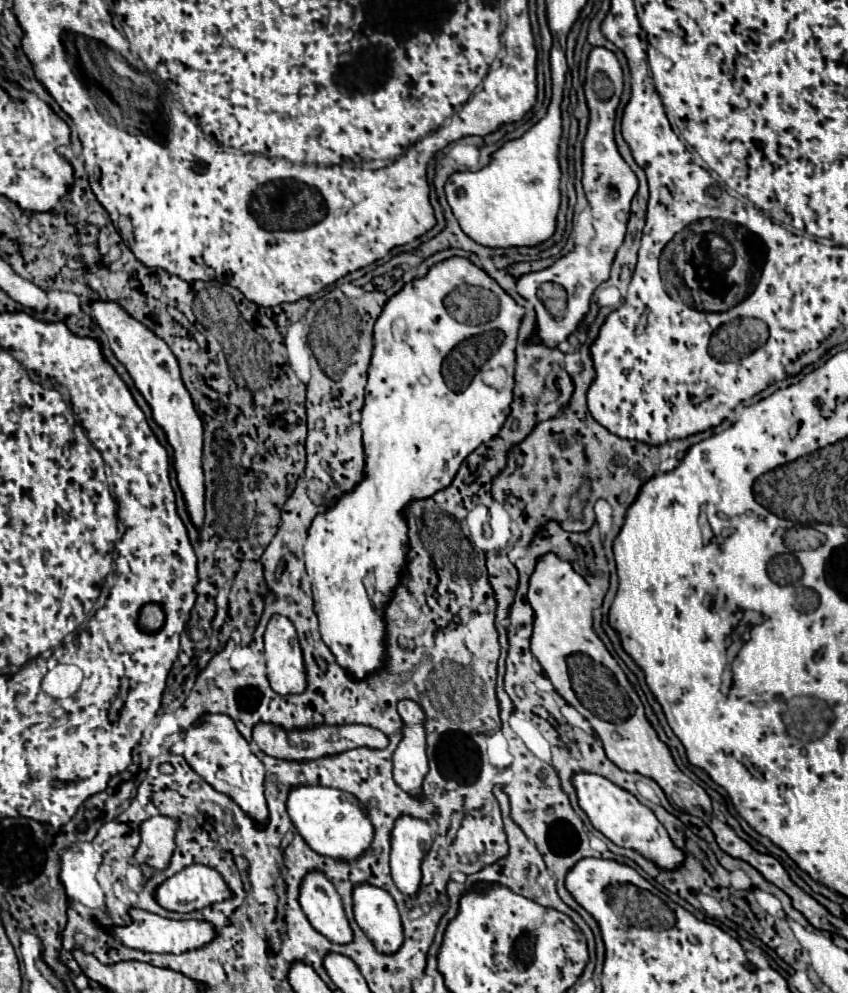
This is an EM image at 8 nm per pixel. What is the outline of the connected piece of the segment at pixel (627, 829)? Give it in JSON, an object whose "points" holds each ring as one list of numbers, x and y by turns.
{"points":[[576,772,570,778,576,796,578,796,578,806,588,814,592,826,602,832,608,840,612,840,616,846,624,846,624,848,632,848,640,854,644,854,646,858,650,858,656,866,666,868,666,870,674,870,678,864,682,864,684,854,682,850,678,850,666,828,656,820,656,816,652,814,650,808,646,808,644,804,640,804,636,800,636,796,632,796,630,792,626,792,624,788,616,786,614,782,610,782,608,778,600,776,600,774,588,774,588,772]]}

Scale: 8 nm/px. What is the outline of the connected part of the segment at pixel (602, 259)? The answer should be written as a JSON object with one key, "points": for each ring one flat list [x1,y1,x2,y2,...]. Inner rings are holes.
{"points":[[592,48,588,56,588,68,586,68,586,82,584,82,584,92,586,92,586,102,590,108,590,124,588,124,588,134,584,138,584,156,582,156,582,166,584,166,584,176,582,176,582,186,586,192,586,198,592,206,594,212,594,230,596,236,588,246,574,246,566,256,558,258,552,266,538,270,538,272,528,272,518,278,516,290,522,298,526,298,536,314,538,314,538,340,546,346,558,346,564,342,578,326,578,322,584,318,584,314,590,308,590,296,598,284,608,280,610,276,610,266,614,260,614,254,618,246,624,240,626,234,626,222,630,214,630,200,638,190,638,180,630,166,622,160,618,154,618,148,614,144,614,118,616,118,616,108,620,102,622,94,622,68,614,52,606,48],[542,282,558,282,560,286,566,288,568,292,568,306,566,314,556,320,550,316,550,312,544,308,540,298,536,296,536,288]]}

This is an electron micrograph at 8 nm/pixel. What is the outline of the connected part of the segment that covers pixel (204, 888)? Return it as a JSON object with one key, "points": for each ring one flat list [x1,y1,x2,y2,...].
{"points":[[192,864,166,878,156,888,154,898,162,908,184,914,230,898,230,890,214,868]]}

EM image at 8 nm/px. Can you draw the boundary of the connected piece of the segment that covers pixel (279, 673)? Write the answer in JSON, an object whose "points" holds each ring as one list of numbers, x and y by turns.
{"points":[[272,616,264,632,268,682,278,694,298,694,306,688,306,670,294,624,286,616]]}

